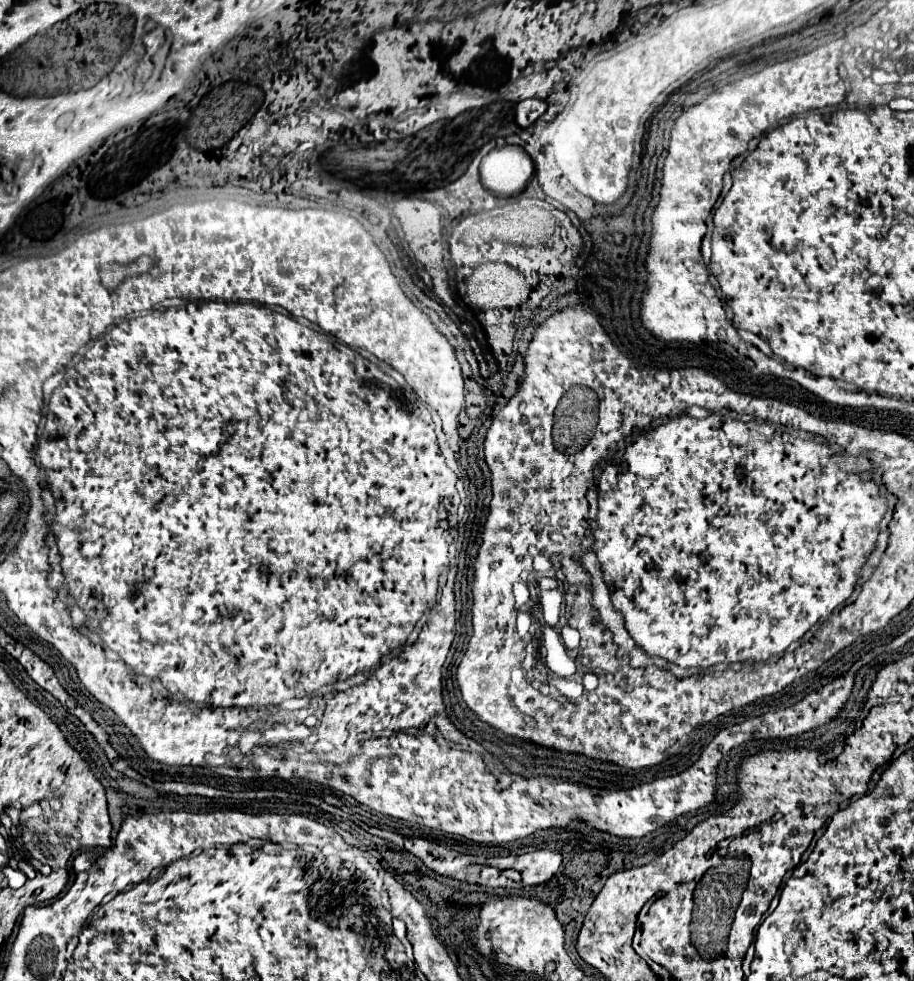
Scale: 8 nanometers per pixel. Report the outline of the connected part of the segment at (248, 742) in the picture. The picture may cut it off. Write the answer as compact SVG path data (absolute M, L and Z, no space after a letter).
M245 732L246 735L242 735L242 739L238 743L238 747L242 754L250 753L257 745L257 741L261 737L259 732Z

